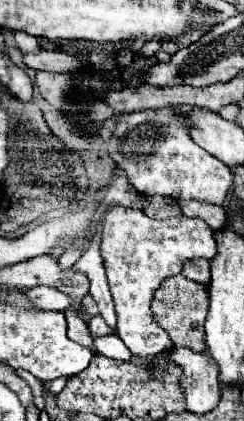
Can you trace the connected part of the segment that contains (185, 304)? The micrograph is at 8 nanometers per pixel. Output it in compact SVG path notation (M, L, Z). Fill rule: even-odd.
M173 275L161 283L153 297L153 317L169 333L175 347L189 347L195 351L205 351L205 317L209 311L209 289L201 283L189 281L183 275Z

